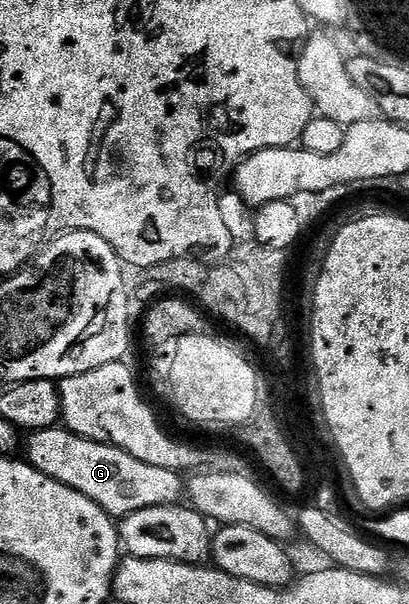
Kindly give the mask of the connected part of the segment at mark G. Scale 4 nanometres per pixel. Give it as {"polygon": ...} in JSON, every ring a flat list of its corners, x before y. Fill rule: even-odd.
{"polygon":[[62,426,42,428,39,432,32,432,26,437,26,463,32,464,38,472,45,473,49,478,85,494,97,506,101,506,113,518,122,518,133,514,137,510,145,510,162,504,178,504,185,496,185,480,180,473,165,470,161,466,149,466,149,462,141,462,141,458,133,458,125,450,115,448,111,444,98,444,96,440,86,440,75,436]]}

